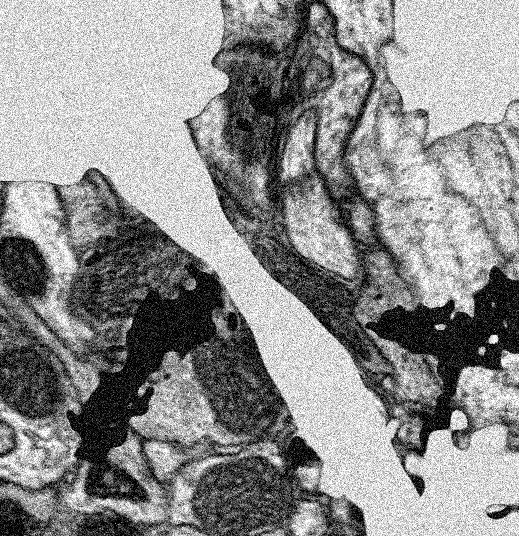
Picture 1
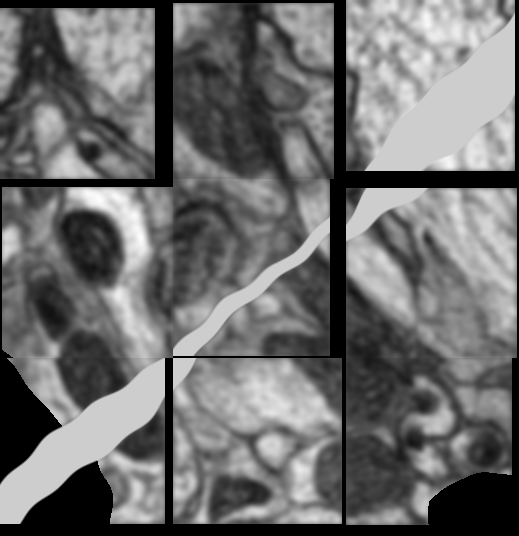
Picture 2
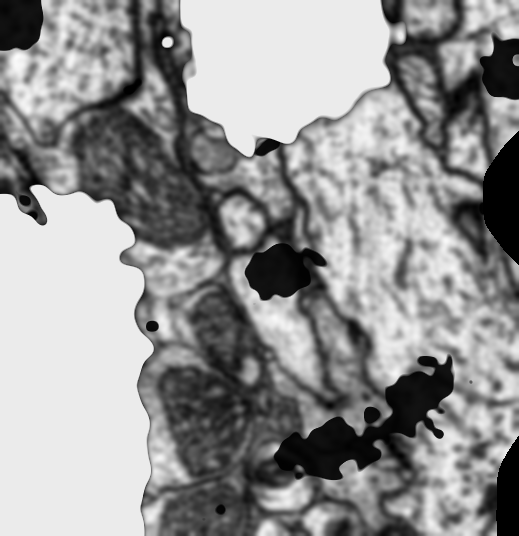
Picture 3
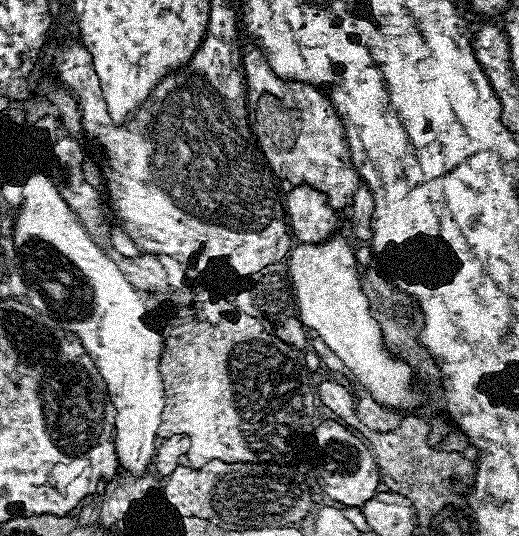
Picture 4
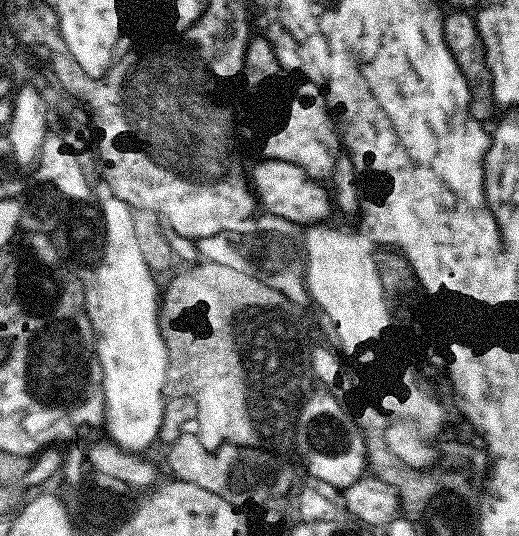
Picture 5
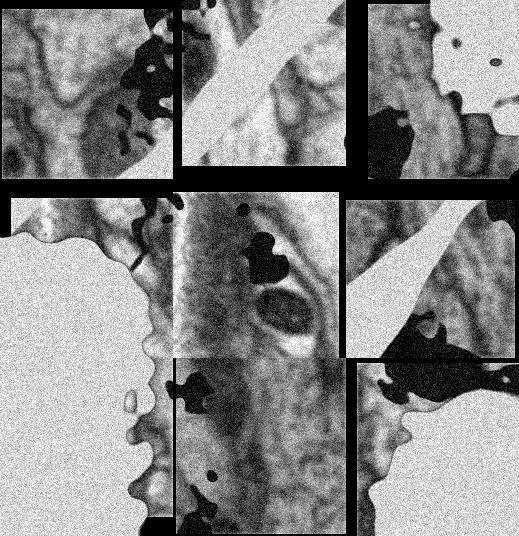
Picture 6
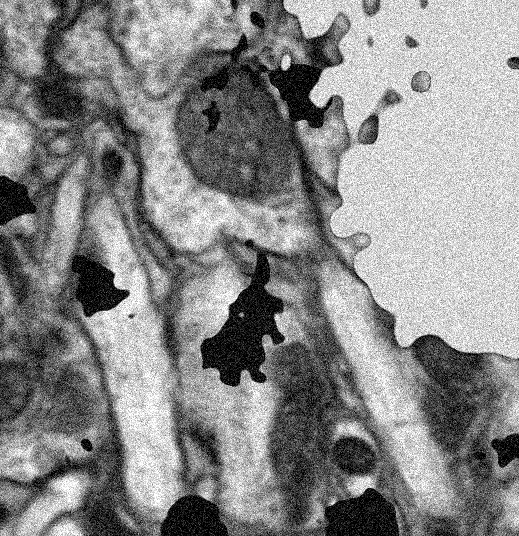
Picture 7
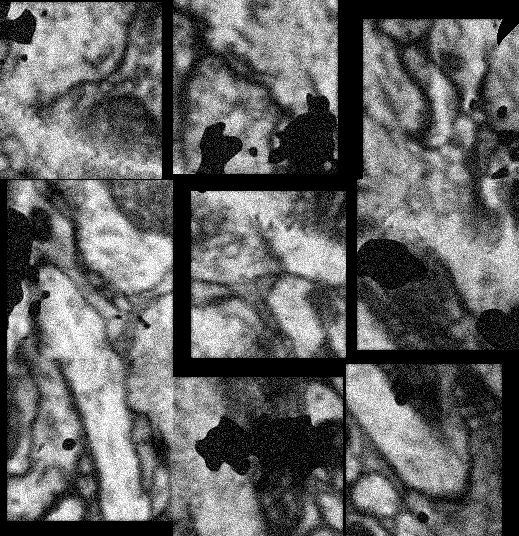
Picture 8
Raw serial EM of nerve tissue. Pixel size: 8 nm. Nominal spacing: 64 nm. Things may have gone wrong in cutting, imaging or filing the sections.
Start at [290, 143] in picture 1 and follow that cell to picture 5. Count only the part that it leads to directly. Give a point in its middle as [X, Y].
[293, 195]

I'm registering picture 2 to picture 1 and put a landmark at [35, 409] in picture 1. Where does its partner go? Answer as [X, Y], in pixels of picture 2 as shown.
[140, 445]

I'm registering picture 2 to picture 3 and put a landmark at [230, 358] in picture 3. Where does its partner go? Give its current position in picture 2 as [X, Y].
[364, 341]

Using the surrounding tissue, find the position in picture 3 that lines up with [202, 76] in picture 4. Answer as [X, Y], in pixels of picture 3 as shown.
[129, 107]

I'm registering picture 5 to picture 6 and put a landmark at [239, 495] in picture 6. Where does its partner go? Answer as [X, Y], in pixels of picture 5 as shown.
[465, 465]

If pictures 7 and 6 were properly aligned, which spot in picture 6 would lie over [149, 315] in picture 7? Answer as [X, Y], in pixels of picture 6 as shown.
[273, 140]

